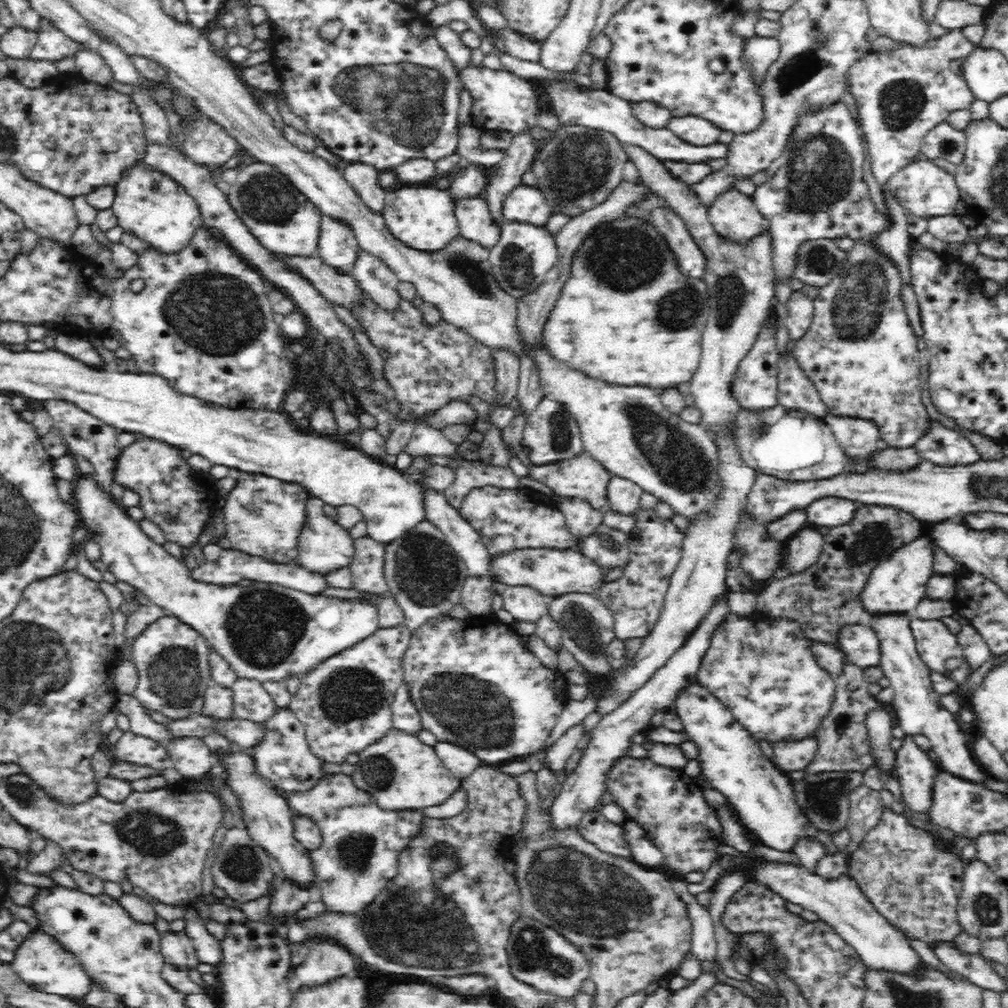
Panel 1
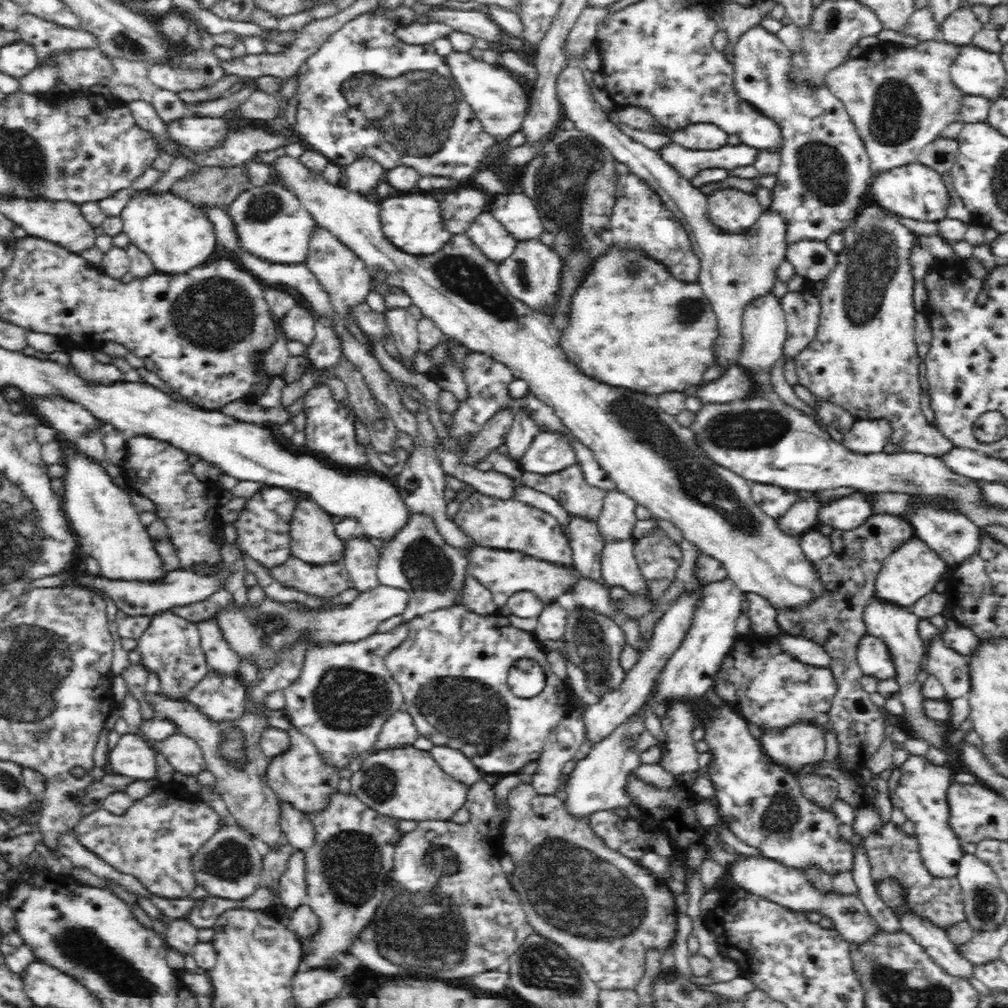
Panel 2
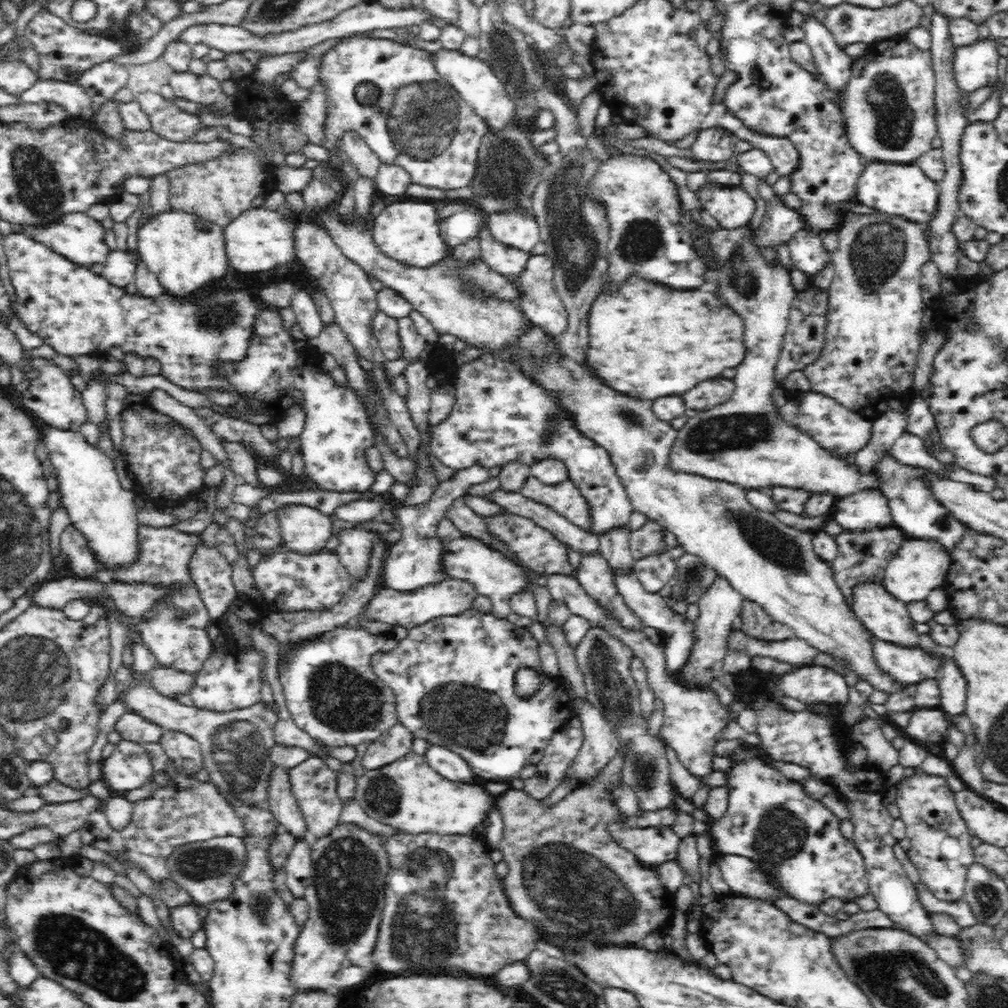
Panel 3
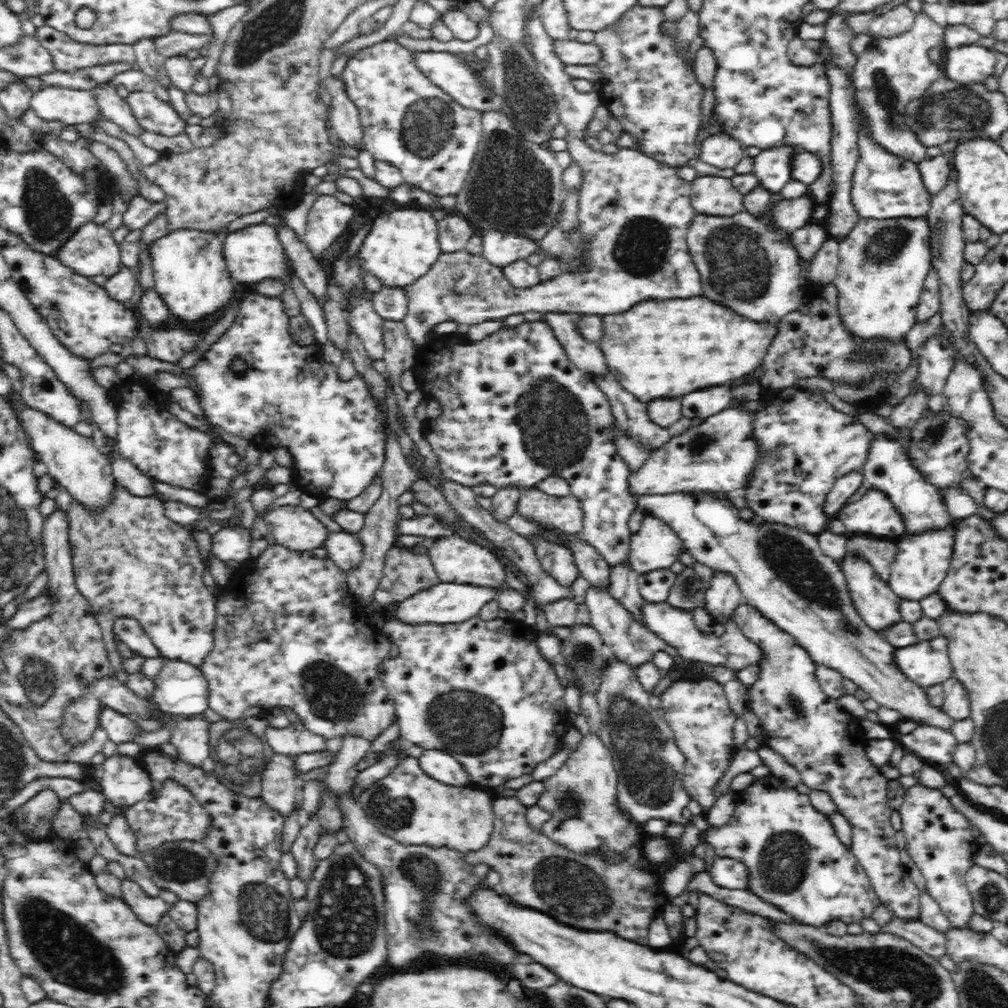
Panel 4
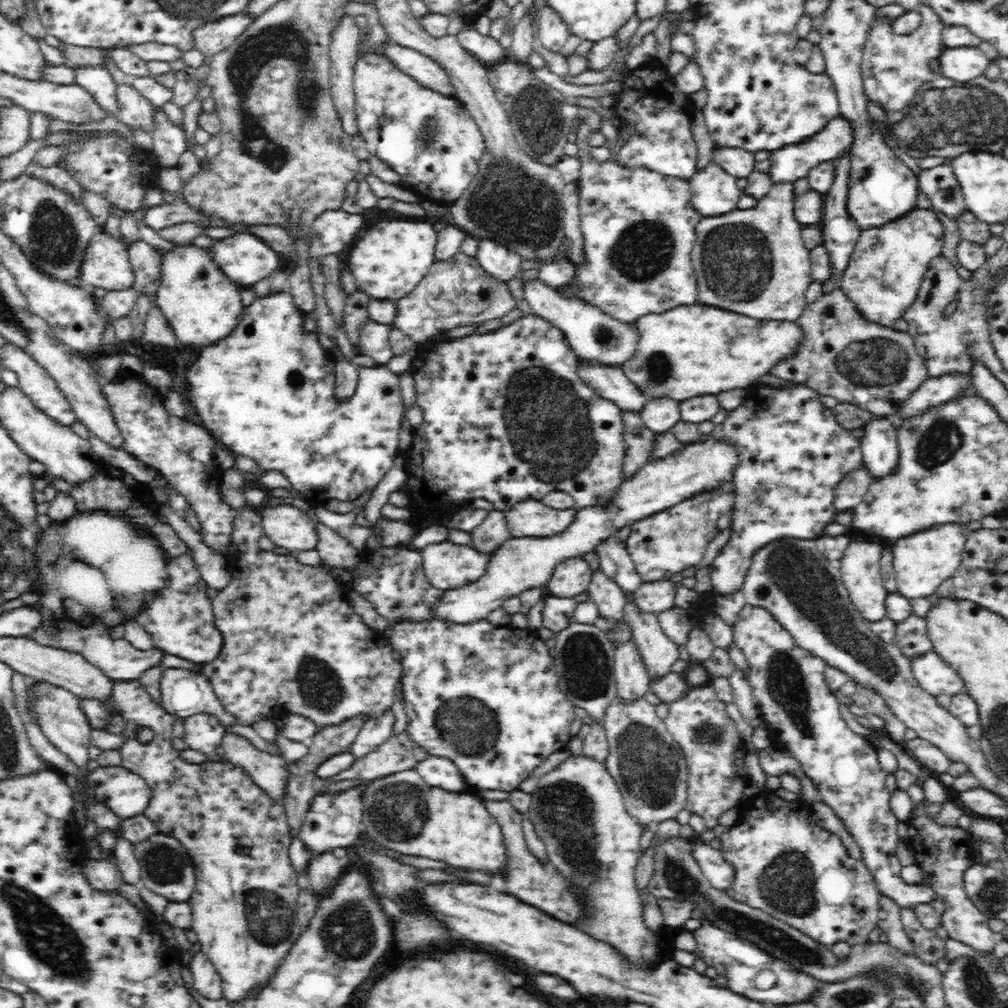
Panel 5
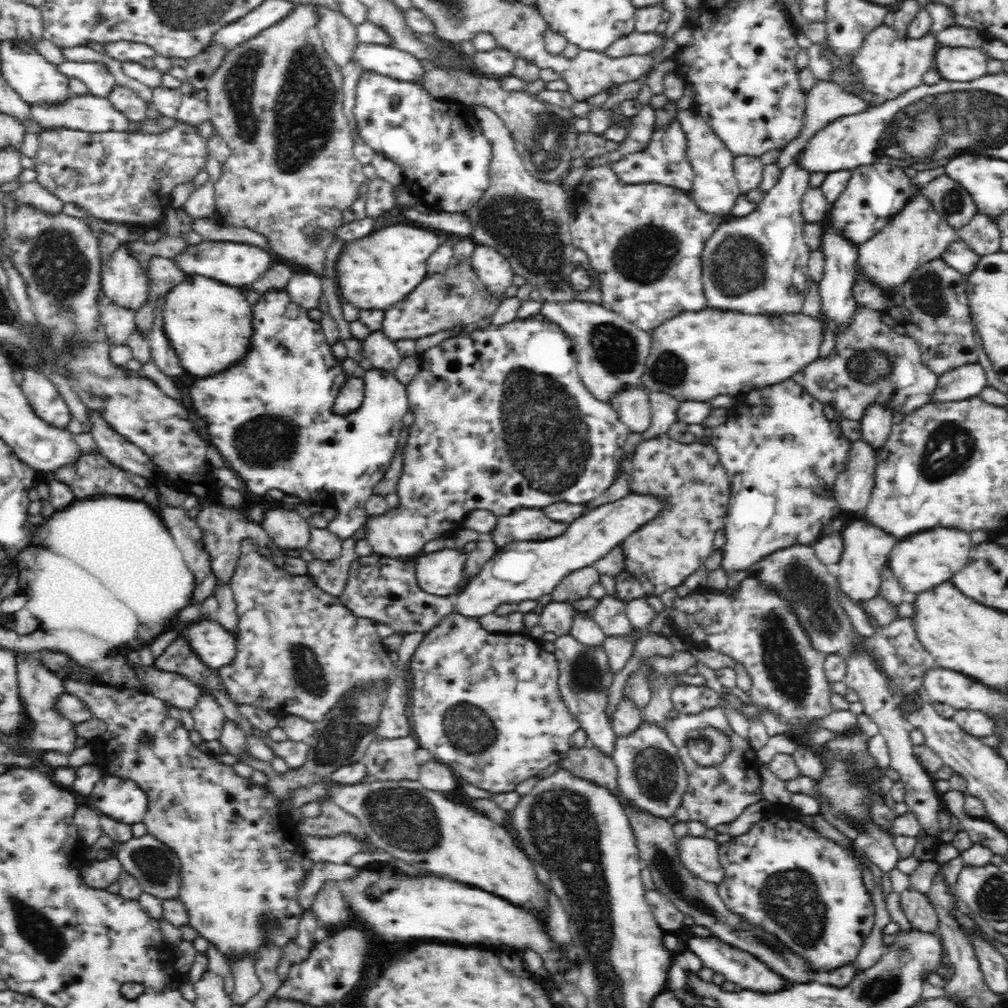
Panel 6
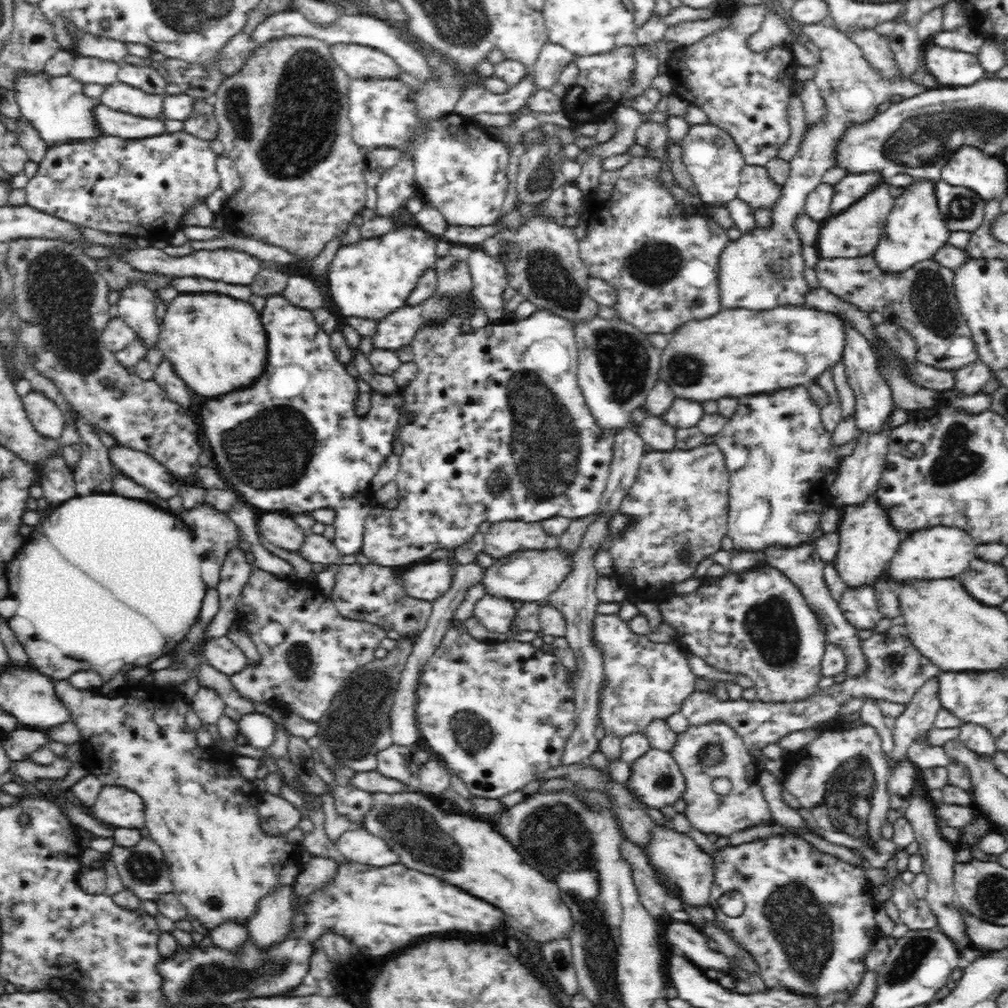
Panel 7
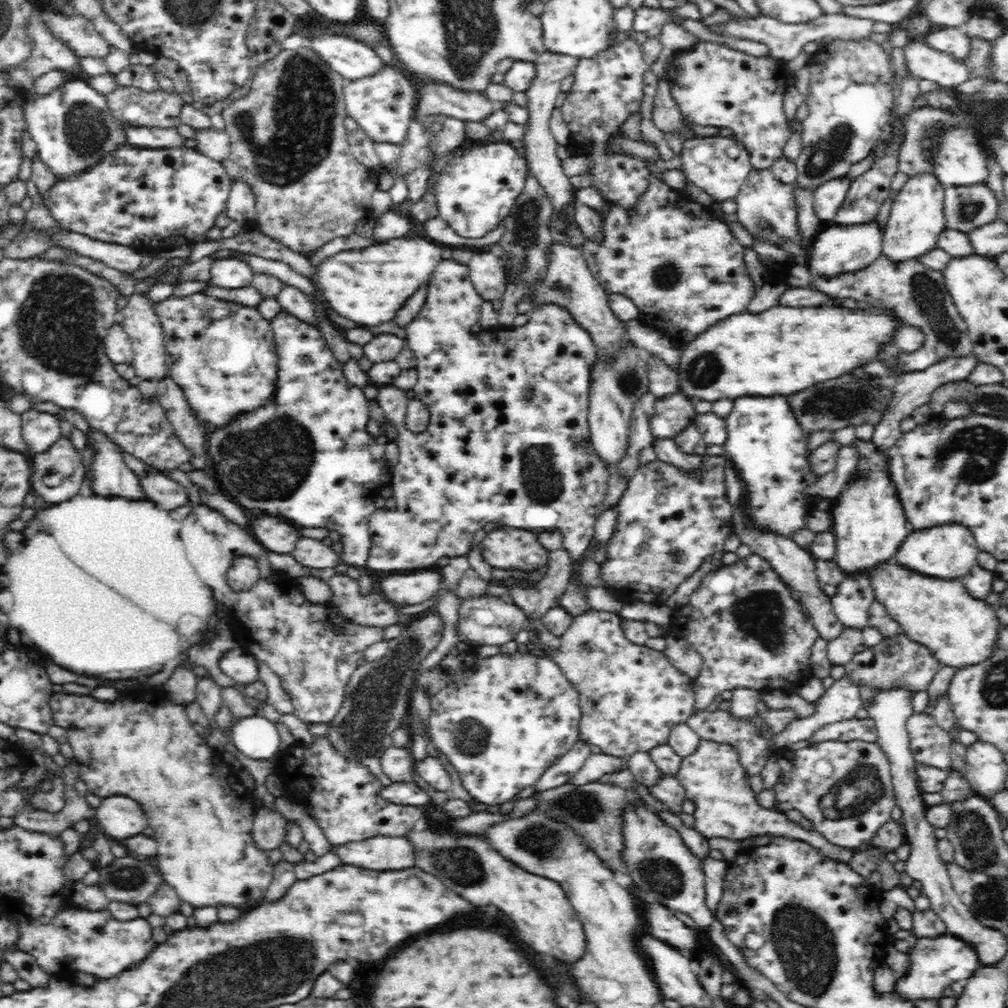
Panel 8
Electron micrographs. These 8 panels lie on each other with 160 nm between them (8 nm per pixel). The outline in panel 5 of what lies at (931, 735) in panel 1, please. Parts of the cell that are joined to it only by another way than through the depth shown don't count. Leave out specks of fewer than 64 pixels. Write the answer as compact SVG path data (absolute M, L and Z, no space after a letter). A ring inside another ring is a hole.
M851 533L851 542L848 545L848 548L844 552L844 556L841 558L841 576L842 581L846 585L846 588L848 589L850 600L852 600L852 603L854 603L854 606L858 609L858 612L860 615L862 615L863 619L866 619L869 622L878 622L879 620L884 620L886 618L886 598L889 594L888 590L886 590L886 587L884 587L882 574L880 573L880 567L879 567L879 560L880 560L880 550L882 550L882 546L878 544L878 542L866 542L866 540L852 540L852 534Z

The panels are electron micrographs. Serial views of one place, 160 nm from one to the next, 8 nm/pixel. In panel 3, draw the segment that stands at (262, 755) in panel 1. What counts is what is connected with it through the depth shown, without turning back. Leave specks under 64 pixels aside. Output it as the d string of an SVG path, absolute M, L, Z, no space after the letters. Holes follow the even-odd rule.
M310 754L307 759L299 762L298 765L288 769L288 779L290 779L290 791L296 800L301 814L305 818L308 829L312 833L312 838L322 838L340 820L344 806L343 799L339 793L339 774L334 772L321 755Z

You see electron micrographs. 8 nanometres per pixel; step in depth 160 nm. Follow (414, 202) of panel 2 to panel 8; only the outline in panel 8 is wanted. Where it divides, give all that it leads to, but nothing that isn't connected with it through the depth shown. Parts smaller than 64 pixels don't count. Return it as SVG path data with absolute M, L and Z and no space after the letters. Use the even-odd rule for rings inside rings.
M422 236L394 237L360 250L344 250L316 264L324 300L342 318L375 327L394 320L406 300L430 280L442 259L441 246Z

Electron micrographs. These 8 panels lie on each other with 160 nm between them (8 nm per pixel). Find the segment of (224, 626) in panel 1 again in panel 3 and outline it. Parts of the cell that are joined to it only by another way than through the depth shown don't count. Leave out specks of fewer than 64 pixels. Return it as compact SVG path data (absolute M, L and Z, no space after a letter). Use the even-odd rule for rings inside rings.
M56 428L42 430L42 440L51 460L58 490L60 505L68 512L71 526L85 538L93 558L105 570L126 571L140 562L140 524L137 520L141 501L132 490L126 490L117 478L110 457L84 441L80 432L58 431ZM451 578L442 583L410 592L398 592L390 587L380 585L363 606L362 612L359 614L361 617L356 617L350 623L352 627L356 627L358 630L363 630L359 620L363 620L363 622L366 622L366 620L367 622L382 622L393 626L399 625L408 629L435 616L455 615L470 609L471 602L478 595L476 587L470 582Z

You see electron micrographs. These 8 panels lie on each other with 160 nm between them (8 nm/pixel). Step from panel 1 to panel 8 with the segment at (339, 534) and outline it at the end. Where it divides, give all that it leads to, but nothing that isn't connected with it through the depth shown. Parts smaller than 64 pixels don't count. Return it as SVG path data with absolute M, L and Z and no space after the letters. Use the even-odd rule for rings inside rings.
M254 516L250 520L250 528L254 530L253 538L256 538L267 551L275 553L291 553L300 538L298 530L283 518L278 520L272 516Z

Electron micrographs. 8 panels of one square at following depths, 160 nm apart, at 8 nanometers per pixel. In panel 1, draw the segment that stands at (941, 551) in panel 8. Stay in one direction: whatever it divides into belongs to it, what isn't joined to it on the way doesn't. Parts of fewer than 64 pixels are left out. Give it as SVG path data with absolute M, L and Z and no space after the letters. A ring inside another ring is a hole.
M924 534L898 548L888 560L874 565L870 578L859 592L863 610L871 616L905 614L908 618L913 618L918 603L926 597L926 583L933 571L933 553L932 540Z

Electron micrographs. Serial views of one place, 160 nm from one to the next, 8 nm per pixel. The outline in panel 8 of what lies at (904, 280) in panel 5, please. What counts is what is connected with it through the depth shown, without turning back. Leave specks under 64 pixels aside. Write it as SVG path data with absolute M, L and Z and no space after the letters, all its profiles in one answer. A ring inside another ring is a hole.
M924 173L908 177L901 190L893 194L890 216L883 232L883 255L892 262L918 259L938 247L938 240L946 226L943 215L943 184L934 174Z

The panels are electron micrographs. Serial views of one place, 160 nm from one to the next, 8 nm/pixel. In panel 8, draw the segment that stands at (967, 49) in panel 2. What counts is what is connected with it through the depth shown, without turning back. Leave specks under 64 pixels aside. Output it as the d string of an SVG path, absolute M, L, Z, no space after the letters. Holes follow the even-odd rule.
M910 42L903 48L908 70L918 80L928 79L944 89L951 89L971 79L965 59L939 51L927 43Z

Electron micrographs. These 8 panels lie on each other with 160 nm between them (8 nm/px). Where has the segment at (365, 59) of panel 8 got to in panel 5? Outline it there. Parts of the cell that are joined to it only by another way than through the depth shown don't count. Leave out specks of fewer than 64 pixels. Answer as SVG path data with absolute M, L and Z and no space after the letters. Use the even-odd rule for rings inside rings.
M387 42L382 45L382 53L386 53L402 71L443 96L456 98L458 89L454 87L448 71L434 57L418 52L413 48Z

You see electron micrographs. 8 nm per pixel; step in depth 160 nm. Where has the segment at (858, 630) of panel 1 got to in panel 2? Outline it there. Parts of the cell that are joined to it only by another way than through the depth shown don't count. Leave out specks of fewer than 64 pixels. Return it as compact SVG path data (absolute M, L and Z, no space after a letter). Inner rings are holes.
M866 633L860 637L857 647L855 648L855 659L865 675L876 676L880 680L895 678L894 663L891 662L890 653L882 639Z

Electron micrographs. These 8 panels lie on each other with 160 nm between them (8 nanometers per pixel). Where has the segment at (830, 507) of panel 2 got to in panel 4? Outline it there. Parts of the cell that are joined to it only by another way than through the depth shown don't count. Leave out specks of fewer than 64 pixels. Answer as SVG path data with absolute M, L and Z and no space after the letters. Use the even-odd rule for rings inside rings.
M866 491L851 504L846 503L835 516L852 532L872 532L880 536L900 536L903 522L893 504L879 491Z

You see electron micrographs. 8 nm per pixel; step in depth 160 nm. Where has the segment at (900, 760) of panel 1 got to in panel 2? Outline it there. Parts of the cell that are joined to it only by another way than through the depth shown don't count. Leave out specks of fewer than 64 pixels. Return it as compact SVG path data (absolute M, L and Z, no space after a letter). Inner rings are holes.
M910 753L898 769L900 780L895 790L894 807L900 809L906 819L914 823L916 836L921 842L921 854L925 867L934 875L956 876L959 860L965 852L956 833L948 824L946 790L952 784L953 772L945 765L936 766L928 762L925 756L914 753Z

